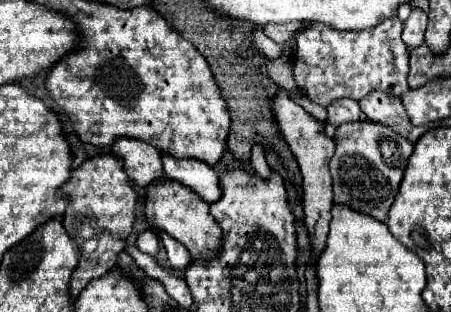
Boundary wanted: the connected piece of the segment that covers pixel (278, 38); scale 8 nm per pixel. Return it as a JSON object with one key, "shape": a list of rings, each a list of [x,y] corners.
{"shape":[[[295,21],[289,23],[276,23],[276,25],[264,25],[262,31],[264,31],[270,39],[274,39],[276,43],[288,43],[294,34],[304,28],[304,23]]]}

